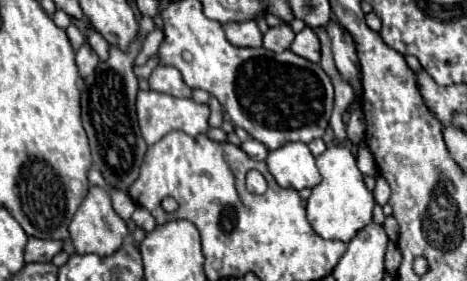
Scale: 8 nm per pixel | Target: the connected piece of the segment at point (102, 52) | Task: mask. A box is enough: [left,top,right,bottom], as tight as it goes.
[85,27,109,61]

